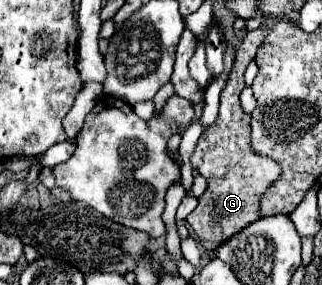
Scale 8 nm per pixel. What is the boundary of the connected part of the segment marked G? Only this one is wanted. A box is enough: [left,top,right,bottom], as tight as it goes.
[187,30,281,254]

